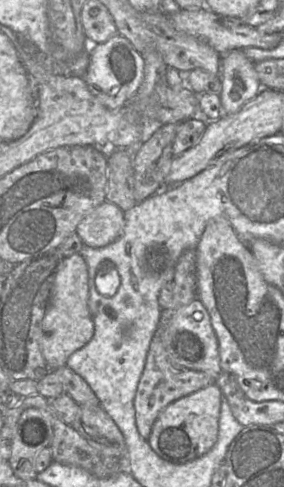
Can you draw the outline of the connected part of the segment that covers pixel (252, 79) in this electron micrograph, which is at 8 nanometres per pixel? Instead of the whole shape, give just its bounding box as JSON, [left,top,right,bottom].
[218,50,262,116]

